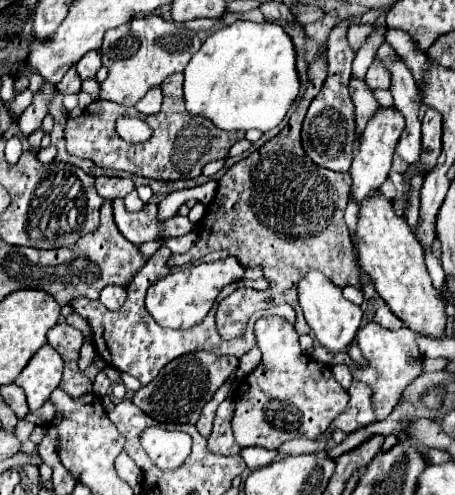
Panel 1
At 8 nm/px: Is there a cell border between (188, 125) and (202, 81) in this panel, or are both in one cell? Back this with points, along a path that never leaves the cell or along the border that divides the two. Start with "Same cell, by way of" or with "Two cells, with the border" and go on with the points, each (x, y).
Two cells, with the border (184, 74), (185, 107), (187, 107), (188, 112), (192, 116), (209, 118), (218, 128), (224, 130), (245, 131)

